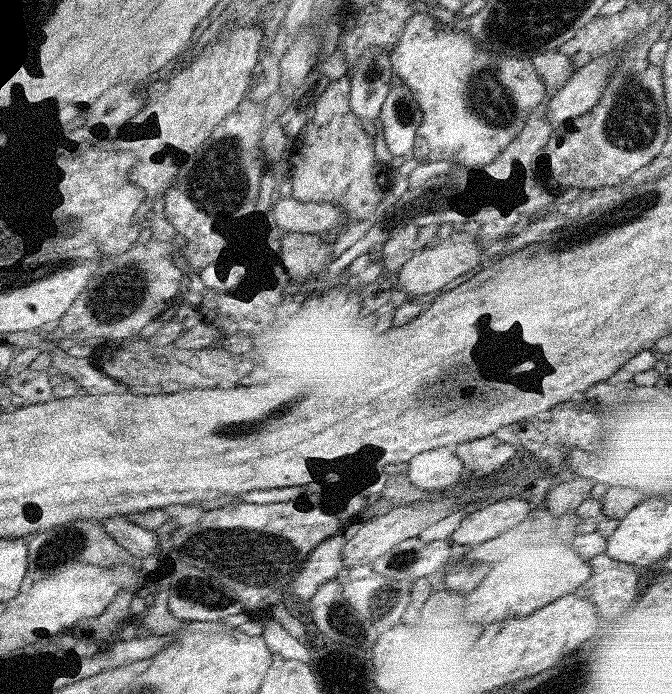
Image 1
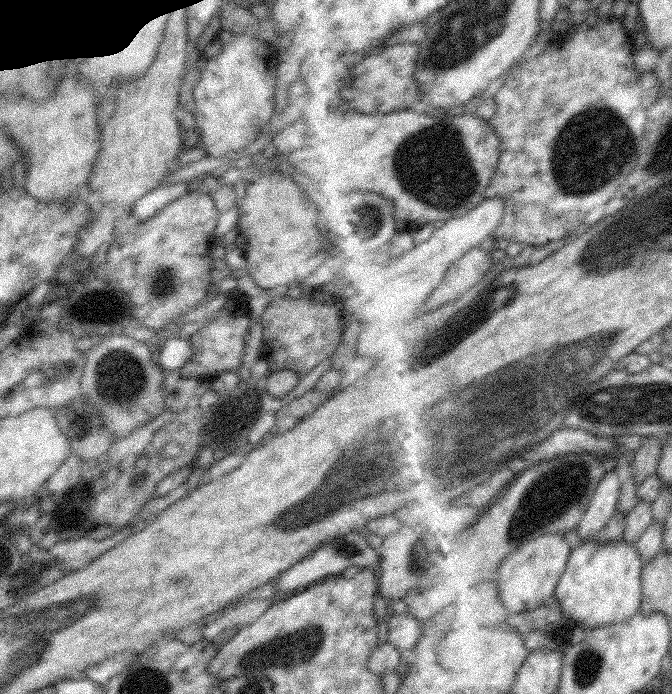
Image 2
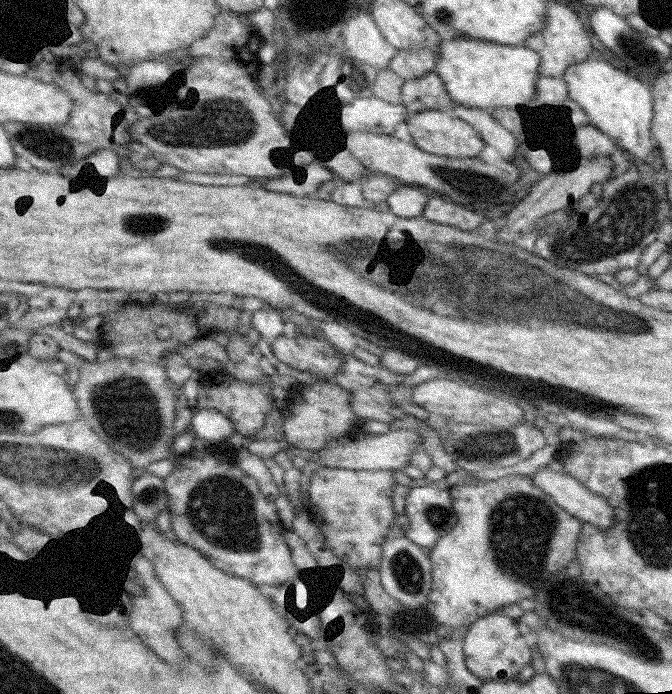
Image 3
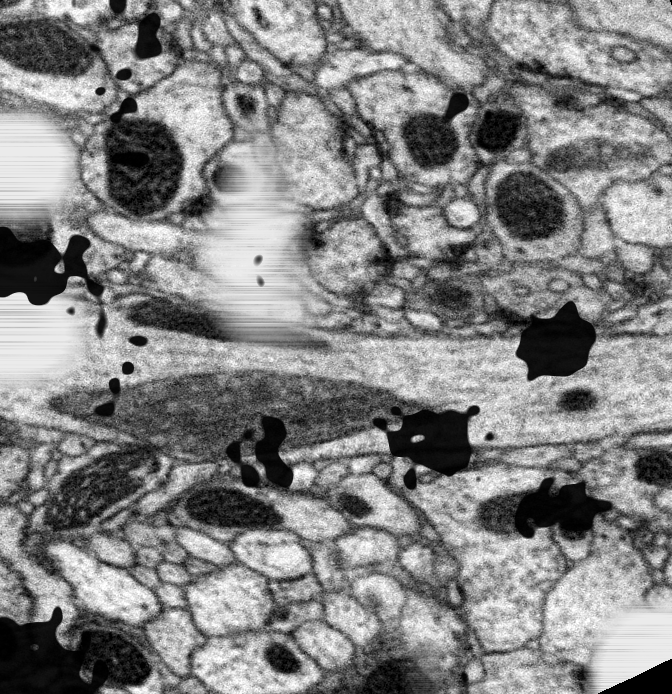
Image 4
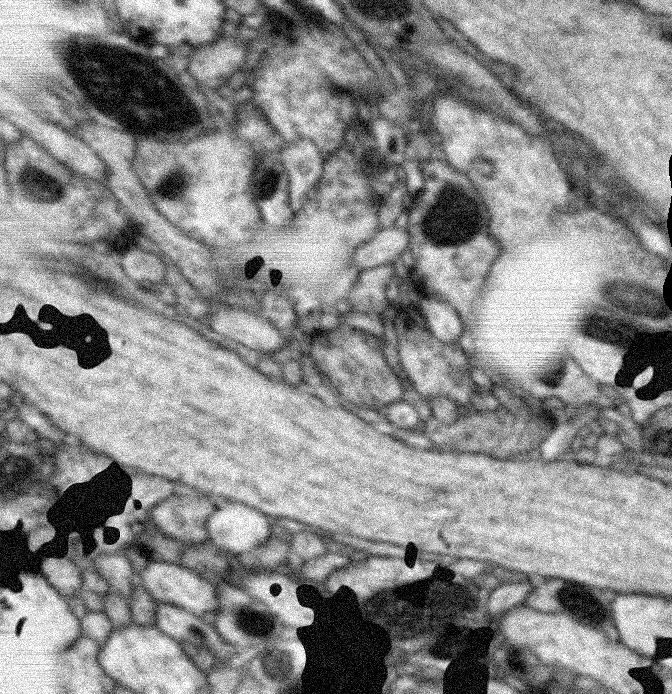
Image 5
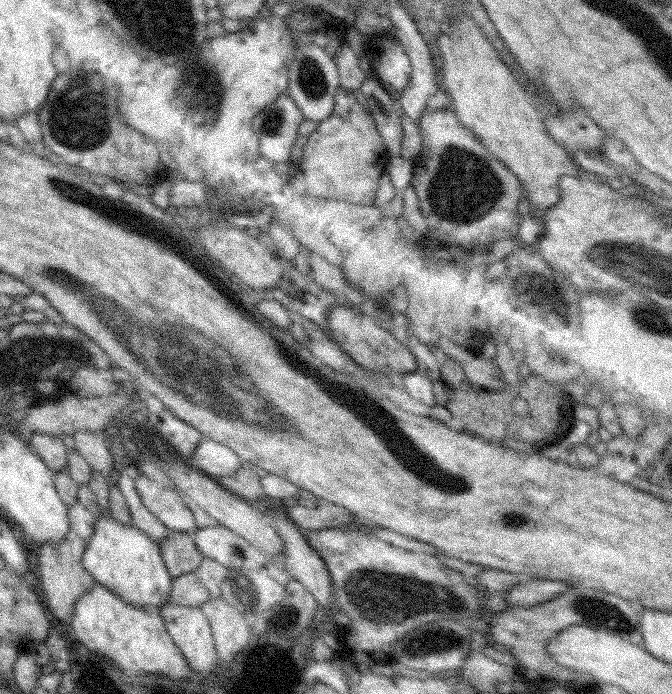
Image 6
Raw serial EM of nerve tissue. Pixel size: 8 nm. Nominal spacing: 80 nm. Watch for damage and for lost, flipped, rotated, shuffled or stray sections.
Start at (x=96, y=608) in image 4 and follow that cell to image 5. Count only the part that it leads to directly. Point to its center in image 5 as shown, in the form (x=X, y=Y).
(x=28, y=606)

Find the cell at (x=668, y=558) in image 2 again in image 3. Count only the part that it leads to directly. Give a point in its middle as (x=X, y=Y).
(x=562, y=43)

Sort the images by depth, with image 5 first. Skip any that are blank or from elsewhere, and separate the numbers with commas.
5, 1, 6, 3, 4, 2

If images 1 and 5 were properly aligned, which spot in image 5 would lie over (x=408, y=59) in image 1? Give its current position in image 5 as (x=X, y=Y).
(x=266, y=139)

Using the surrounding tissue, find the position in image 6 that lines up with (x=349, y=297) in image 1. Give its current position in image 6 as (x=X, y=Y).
(x=333, y=310)

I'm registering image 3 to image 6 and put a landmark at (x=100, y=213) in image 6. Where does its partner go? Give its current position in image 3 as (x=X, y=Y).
(x=610, y=399)

